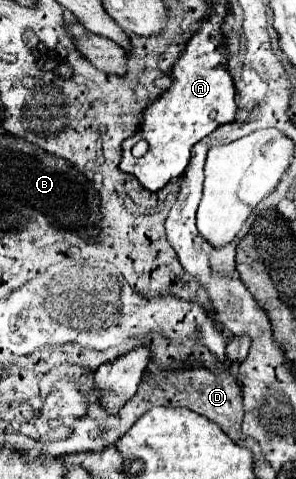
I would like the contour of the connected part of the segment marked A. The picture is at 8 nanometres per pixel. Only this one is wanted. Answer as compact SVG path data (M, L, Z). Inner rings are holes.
M203 31L195 33L181 59L173 65L173 83L171 87L145 111L141 135L127 139L123 143L123 159L121 169L139 179L139 183L149 191L159 191L171 179L181 177L185 167L189 165L191 147L209 135L219 125L231 123L237 117L235 103L235 85L229 71L215 71L227 67L227 59L221 51L223 43L201 43L205 41ZM203 37L203 39L201 39ZM137 139L145 139L149 143L149 151L143 157L133 157L131 147Z

